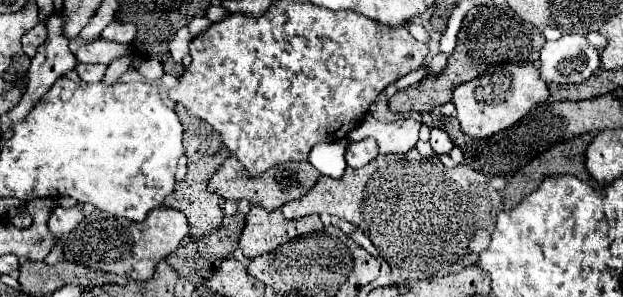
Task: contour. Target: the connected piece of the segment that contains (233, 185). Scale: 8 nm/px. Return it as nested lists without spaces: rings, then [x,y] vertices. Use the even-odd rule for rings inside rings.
[[[229,156],[219,168],[217,172],[211,176],[209,180],[209,190],[213,194],[219,194],[225,200],[242,200],[245,199],[254,205],[259,205],[271,212],[280,209],[285,202],[289,200],[297,200],[303,194],[307,194],[315,182],[319,180],[319,172],[309,164],[309,162],[291,162],[287,166],[275,166],[267,172],[263,172],[261,176],[249,176],[247,170],[241,166],[241,162],[235,156]]]

